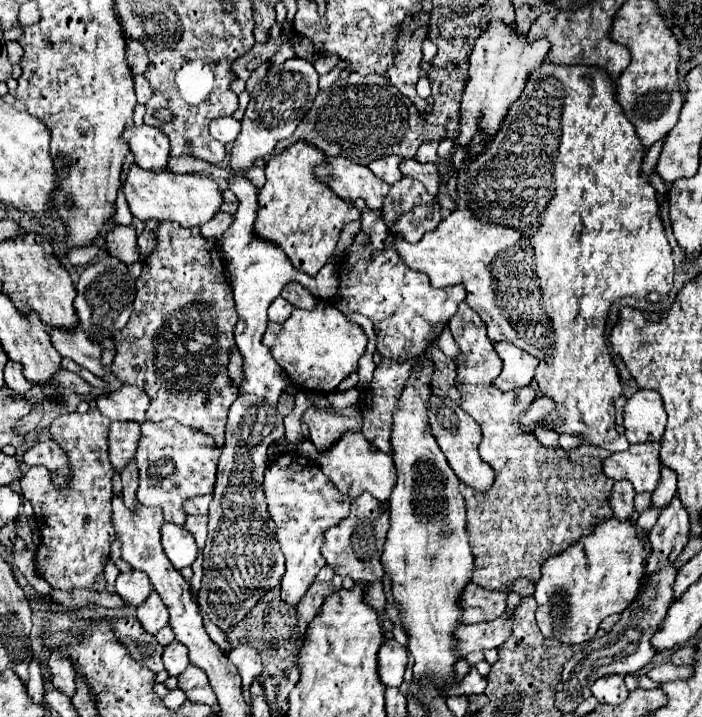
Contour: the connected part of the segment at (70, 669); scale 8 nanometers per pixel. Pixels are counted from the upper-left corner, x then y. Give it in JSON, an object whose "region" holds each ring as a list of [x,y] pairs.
{"region":[[[60,648],[52,650],[48,658],[48,670],[52,672],[52,680],[56,680],[56,686],[62,692],[68,692],[68,696],[74,694],[74,666],[72,660],[60,654]]]}

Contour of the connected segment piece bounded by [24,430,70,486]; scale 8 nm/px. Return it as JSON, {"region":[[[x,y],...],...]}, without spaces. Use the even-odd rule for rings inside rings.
{"region":[[[42,430],[38,436],[38,442],[24,454],[24,462],[28,466],[36,466],[42,464],[52,472],[52,480],[56,480],[56,484],[64,486],[70,478],[68,474],[68,460],[64,450],[50,438],[48,430]]]}

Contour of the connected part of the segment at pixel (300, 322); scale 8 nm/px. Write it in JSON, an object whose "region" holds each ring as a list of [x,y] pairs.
{"region":[[[320,298],[312,310],[294,308],[284,324],[268,322],[264,332],[264,344],[280,368],[286,370],[292,384],[312,392],[332,392],[350,372],[356,372],[366,342],[368,338],[358,324],[344,316],[330,300]]]}

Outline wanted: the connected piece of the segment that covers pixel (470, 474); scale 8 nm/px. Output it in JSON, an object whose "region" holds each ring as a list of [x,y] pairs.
{"region":[[[432,394],[428,398],[428,422],[432,428],[432,434],[440,446],[440,450],[446,454],[450,468],[456,472],[456,476],[466,482],[468,486],[476,490],[488,490],[494,480],[492,468],[478,456],[478,444],[482,442],[482,430],[480,426],[460,408],[460,404],[452,398],[442,398]]]}

